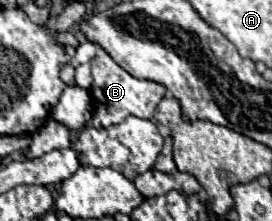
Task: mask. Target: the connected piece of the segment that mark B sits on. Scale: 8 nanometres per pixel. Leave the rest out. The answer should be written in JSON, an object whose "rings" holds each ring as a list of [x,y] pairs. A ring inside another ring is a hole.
{"rings":[[[104,50],[98,52],[92,60],[92,78],[94,78],[94,116],[92,116],[92,126],[94,128],[104,128],[112,124],[120,124],[126,116],[136,116],[136,118],[154,118],[154,110],[158,102],[164,98],[166,88],[158,82],[150,80],[138,80],[130,76],[122,66],[118,66],[110,54]]]}

